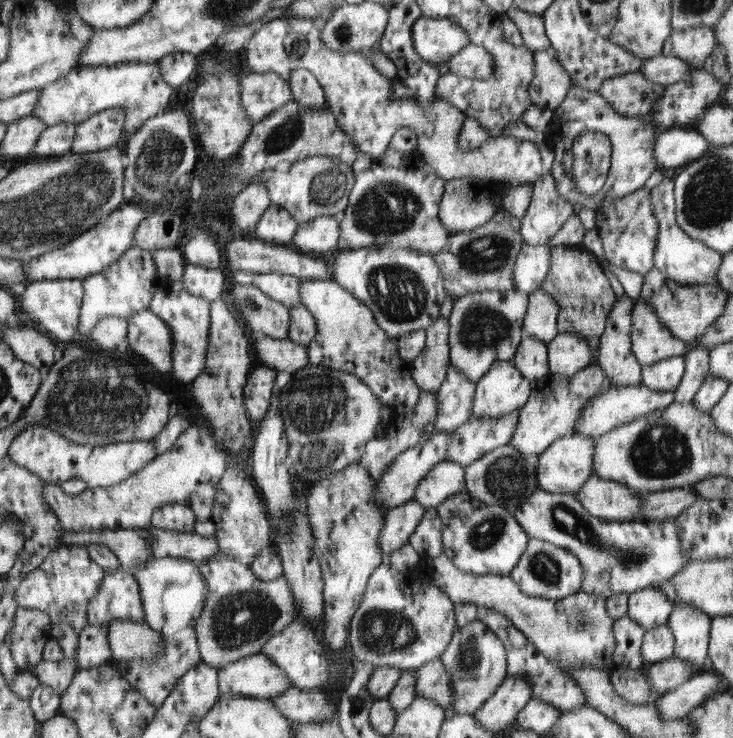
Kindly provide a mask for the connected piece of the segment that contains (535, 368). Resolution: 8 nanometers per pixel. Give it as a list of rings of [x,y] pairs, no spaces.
[[[524,335],[524,340],[512,362],[530,381],[536,381],[542,376],[549,375],[548,343]]]

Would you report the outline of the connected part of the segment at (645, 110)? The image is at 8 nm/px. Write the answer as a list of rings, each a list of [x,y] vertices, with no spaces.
[[[640,71],[606,78],[598,93],[622,116],[647,119],[652,114],[652,105],[662,97],[666,85],[650,82]]]

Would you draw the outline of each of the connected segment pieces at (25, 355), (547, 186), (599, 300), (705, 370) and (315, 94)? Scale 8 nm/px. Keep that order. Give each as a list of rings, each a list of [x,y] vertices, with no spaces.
[[[31,327],[4,329],[4,341],[22,362],[39,368],[50,368],[54,364],[55,344],[50,337]]]
[[[550,169],[532,186],[530,206],[521,218],[522,242],[528,246],[546,245],[577,209],[558,194]]]
[[[582,244],[550,247],[550,258],[553,262],[541,289],[550,294],[554,302],[558,302],[558,332],[582,336],[592,350],[593,357],[589,364],[599,364],[600,336],[617,300],[610,279],[603,272],[599,258]]]
[[[698,346],[694,350],[687,350],[683,356],[685,371],[678,387],[674,390],[674,404],[691,402],[710,370],[710,364],[708,364],[710,350]]]
[[[299,69],[290,74],[289,85],[292,87],[293,98],[302,102],[306,108],[322,108],[329,106],[324,89],[316,80],[316,77],[308,70]]]

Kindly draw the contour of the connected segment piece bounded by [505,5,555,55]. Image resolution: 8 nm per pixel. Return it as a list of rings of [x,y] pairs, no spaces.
[[[514,5],[508,8],[505,16],[518,26],[525,50],[529,50],[532,53],[545,50],[545,52],[555,55],[555,51],[551,48],[550,40],[546,37],[542,16],[516,10]]]

